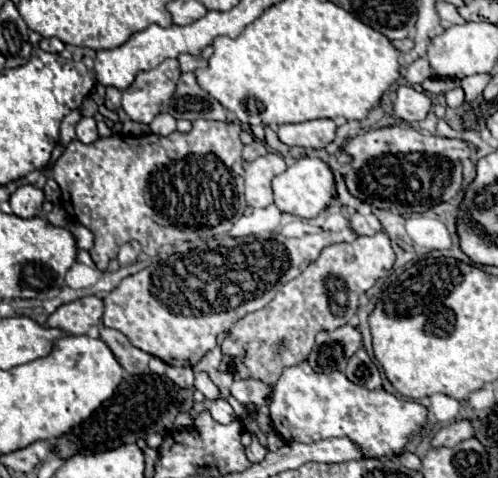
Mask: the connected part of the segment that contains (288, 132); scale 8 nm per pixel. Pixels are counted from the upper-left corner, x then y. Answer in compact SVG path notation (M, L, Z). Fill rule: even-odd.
M328 118L310 120L300 124L284 124L278 128L278 138L286 146L300 148L326 148L336 134L336 124Z

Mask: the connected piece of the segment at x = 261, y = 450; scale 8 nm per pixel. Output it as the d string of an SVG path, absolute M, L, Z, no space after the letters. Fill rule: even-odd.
M252 440L252 444L246 448L246 456L250 462L262 462L264 456L266 456L266 448L258 442L258 440Z

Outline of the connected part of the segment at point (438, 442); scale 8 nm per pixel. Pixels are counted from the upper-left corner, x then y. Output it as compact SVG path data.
M460 420L460 422L452 422L444 428L440 428L438 434L432 438L432 446L456 446L458 442L468 440L472 436L474 436L472 422Z

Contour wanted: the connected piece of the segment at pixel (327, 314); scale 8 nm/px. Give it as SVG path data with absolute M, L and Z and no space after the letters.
M384 232L358 236L350 244L342 242L326 246L318 260L312 262L298 278L286 282L268 306L232 324L222 342L222 352L232 358L230 370L234 380L256 378L274 386L286 366L294 366L308 358L318 332L332 332L352 320L358 310L360 294L386 276L392 264L394 250Z

